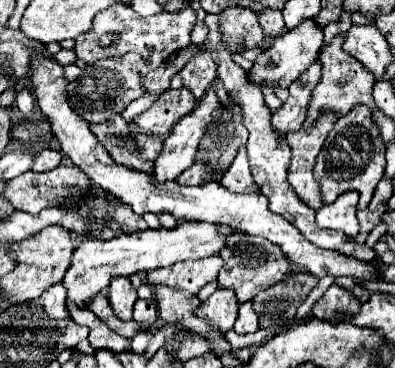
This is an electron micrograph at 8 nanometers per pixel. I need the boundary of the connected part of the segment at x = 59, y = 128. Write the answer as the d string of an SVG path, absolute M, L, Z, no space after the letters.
M39 55L33 57L33 61L31 61L31 91L37 99L41 113L47 115L47 121L51 123L51 131L55 131L55 137L61 145L61 153L65 157L69 157L75 167L85 171L89 175L89 179L95 181L99 187L103 187L105 191L109 191L111 195L115 195L123 203L131 205L131 209L137 215L143 215L147 211L149 213L167 211L175 219L207 221L207 223L213 223L213 225L227 223L227 225L233 225L235 229L239 229L247 235L265 237L271 243L279 245L291 263L295 263L297 267L313 273L315 277L347 275L347 277L353 277L355 281L377 281L379 279L377 265L359 261L355 257L341 255L337 251L319 249L313 243L309 243L299 231L295 231L295 227L291 223L287 223L287 219L269 211L267 197L261 195L261 193L231 193L229 189L225 189L217 181L197 185L197 187L183 187L175 181L161 185L155 179L151 179L151 175L147 175L147 173L129 169L125 165L117 165L111 159L111 155L97 143L97 137L91 133L89 123L83 123L83 119L79 119L79 115L75 115L75 111L71 111L71 107L67 103L67 83L69 81L65 79L63 67L55 59L43 59Z

